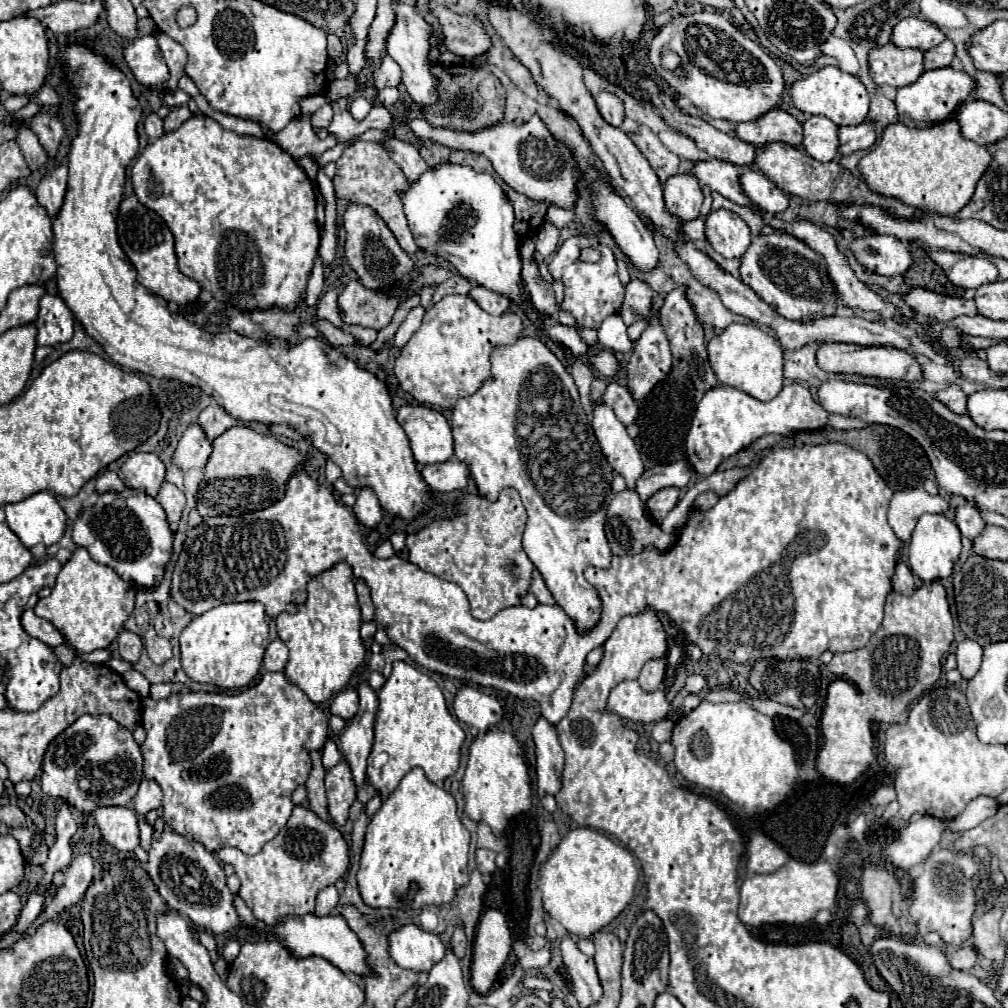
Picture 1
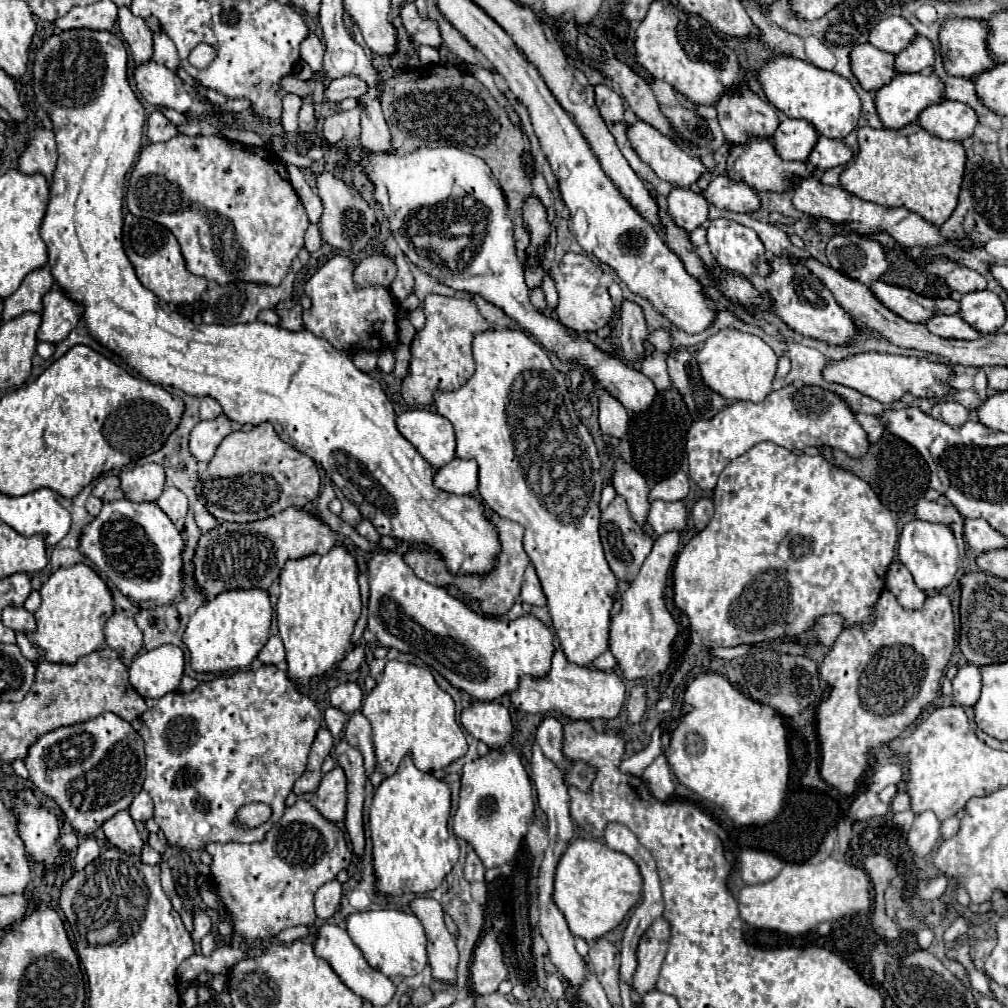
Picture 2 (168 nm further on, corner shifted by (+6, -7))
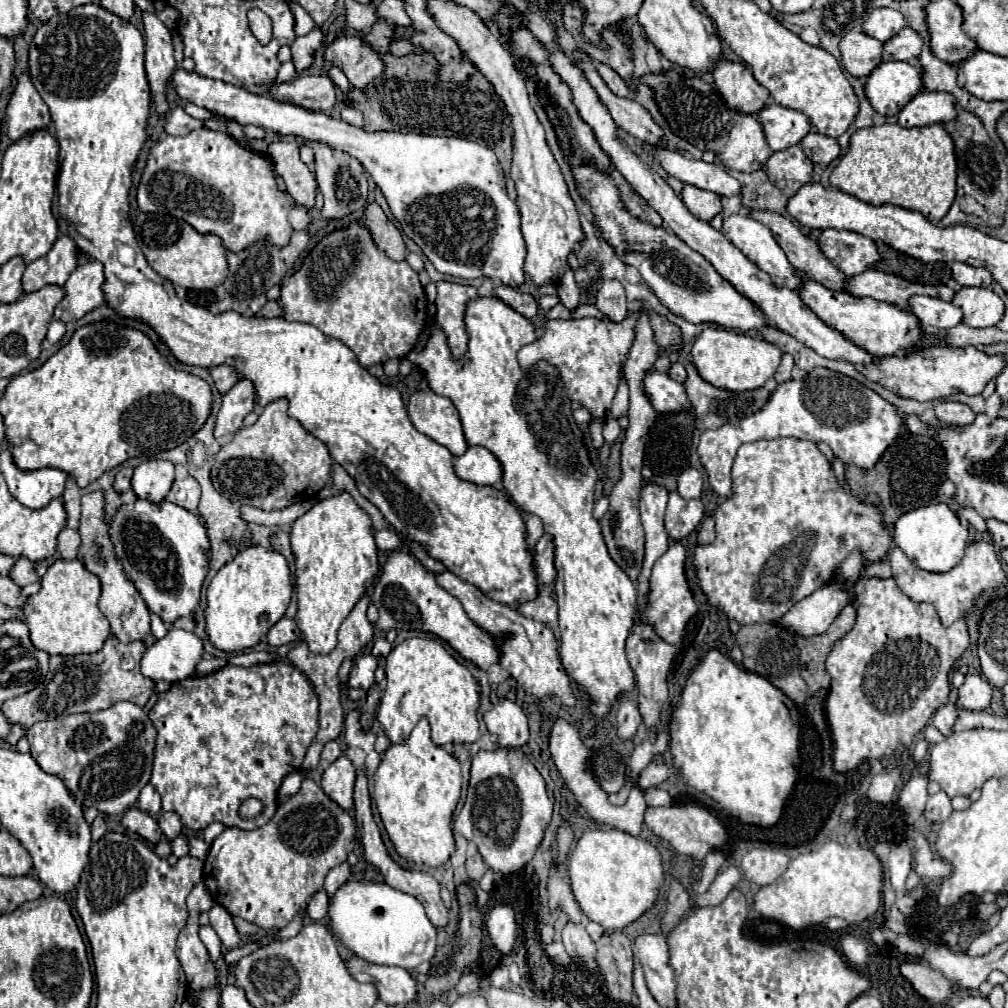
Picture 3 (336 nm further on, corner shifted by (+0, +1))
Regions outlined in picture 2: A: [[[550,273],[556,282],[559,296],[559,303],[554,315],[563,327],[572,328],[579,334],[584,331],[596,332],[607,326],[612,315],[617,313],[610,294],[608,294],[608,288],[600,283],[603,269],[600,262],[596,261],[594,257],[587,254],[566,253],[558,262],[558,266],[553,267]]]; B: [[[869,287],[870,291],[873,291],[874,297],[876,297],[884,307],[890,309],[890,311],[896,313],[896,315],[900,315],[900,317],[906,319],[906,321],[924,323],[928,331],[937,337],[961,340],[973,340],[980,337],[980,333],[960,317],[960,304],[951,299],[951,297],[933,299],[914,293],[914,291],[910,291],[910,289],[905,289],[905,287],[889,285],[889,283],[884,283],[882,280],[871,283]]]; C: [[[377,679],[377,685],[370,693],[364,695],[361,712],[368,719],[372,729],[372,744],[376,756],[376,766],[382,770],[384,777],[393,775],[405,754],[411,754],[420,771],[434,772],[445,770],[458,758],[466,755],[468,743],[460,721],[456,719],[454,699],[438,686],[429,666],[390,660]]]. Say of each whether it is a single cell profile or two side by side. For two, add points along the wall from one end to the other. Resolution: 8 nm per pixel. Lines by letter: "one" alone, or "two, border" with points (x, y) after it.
A: one
B: two, border (958, 314), (934, 314), (923, 322)
C: one

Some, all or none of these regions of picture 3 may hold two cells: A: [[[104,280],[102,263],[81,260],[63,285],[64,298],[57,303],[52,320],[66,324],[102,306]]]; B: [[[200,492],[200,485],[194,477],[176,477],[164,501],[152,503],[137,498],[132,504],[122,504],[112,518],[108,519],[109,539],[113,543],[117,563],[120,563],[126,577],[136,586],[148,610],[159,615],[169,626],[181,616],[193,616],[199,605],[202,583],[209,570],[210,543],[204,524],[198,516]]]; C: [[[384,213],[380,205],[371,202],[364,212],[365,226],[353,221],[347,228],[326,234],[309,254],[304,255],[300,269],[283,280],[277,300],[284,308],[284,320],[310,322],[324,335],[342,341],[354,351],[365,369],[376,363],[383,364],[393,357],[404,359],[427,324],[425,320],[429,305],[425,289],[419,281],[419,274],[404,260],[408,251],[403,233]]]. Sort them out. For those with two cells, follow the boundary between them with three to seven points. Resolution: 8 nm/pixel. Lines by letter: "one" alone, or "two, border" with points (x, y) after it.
A: one
B: two, border (164, 500), (173, 502), (197, 515)
C: two, border (364, 227), (371, 235), (373, 243), (380, 250), (393, 260), (403, 260)

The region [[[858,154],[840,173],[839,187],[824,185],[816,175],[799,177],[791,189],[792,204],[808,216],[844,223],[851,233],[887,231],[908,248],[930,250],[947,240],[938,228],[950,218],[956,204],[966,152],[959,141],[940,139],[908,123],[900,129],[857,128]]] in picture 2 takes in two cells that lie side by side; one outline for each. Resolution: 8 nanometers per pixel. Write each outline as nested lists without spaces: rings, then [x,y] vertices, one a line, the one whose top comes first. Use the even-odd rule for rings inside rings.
[[[908,123],[900,129],[857,128],[858,154],[840,173],[840,188],[884,208],[906,208],[939,228],[950,218],[956,204],[966,152],[959,141],[940,139]]]
[[[816,175],[799,177],[791,189],[792,204],[797,211],[806,213],[808,216],[823,217],[834,223],[844,223],[851,233],[865,234],[874,231],[887,231],[898,243],[908,248],[921,248],[930,250],[944,244],[947,240],[940,235],[938,228],[932,223],[922,219],[920,215],[908,211],[906,208],[888,209],[876,203],[863,201],[851,195],[848,191],[839,187],[824,185]]]

